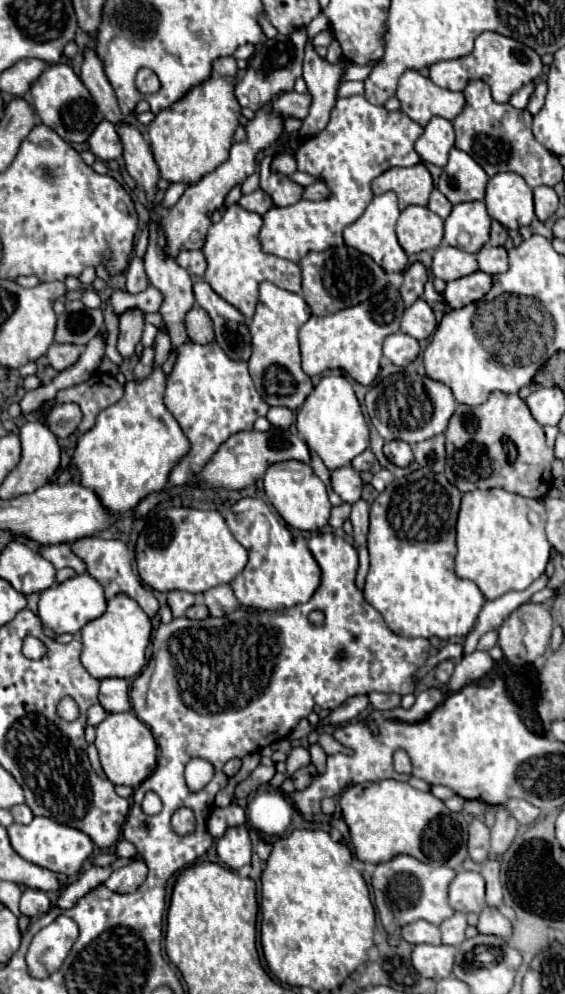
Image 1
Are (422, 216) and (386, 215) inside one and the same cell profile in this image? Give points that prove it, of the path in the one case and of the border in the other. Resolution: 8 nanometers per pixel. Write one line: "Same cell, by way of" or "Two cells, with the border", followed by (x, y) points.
Two cells, with the border (401, 210), (400, 216), (398, 217), (396, 223), (395, 232), (398, 238), (398, 243), (400, 243), (402, 249), (404, 249), (408, 256)

